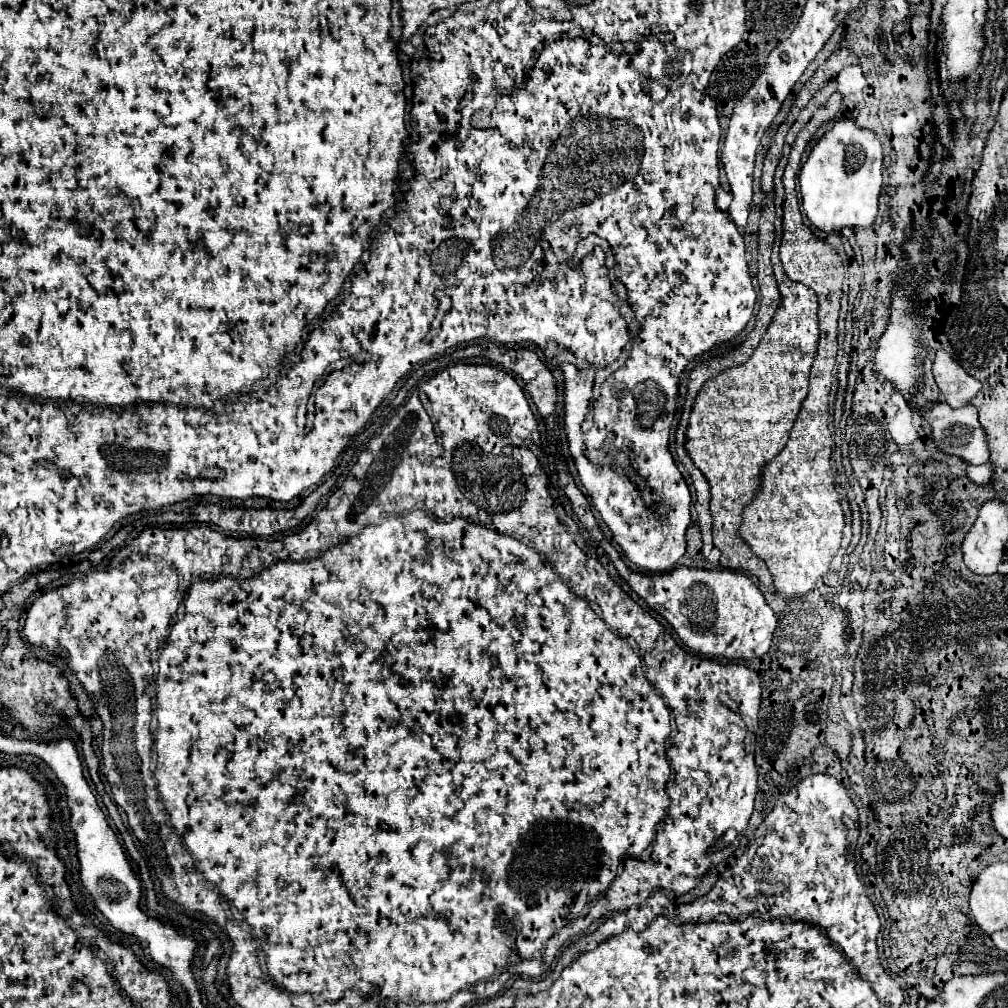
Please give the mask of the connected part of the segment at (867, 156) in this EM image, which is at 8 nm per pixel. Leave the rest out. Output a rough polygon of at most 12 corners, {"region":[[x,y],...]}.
{"region":[[850,118],[800,172],[804,212],[822,232],[868,228],[882,144]]}

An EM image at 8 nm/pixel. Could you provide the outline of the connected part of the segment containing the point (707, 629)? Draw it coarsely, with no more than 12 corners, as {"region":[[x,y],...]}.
{"region":[[630,570],[630,588],[698,656],[750,660],[776,616],[736,570]]}

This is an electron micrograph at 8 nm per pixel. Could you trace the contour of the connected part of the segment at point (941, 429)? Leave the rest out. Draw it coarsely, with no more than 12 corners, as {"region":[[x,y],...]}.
{"region":[[970,404],[922,406],[944,454],[986,464],[990,452]]}

